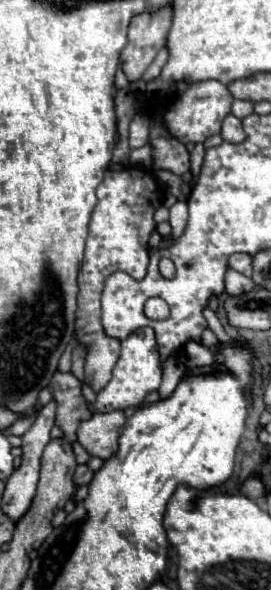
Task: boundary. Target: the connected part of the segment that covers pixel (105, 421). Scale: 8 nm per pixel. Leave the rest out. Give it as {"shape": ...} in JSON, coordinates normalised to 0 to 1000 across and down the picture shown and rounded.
{"shape":[[[347,700],[325,714],[295,717],[288,751],[325,764],[325,771],[369,775],[376,781],[406,778],[435,764],[435,741],[458,727],[458,700]]]}

